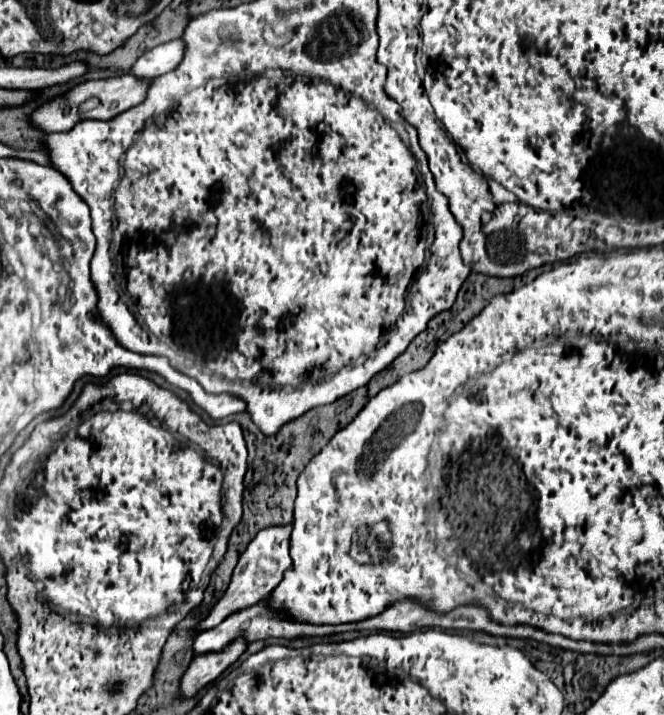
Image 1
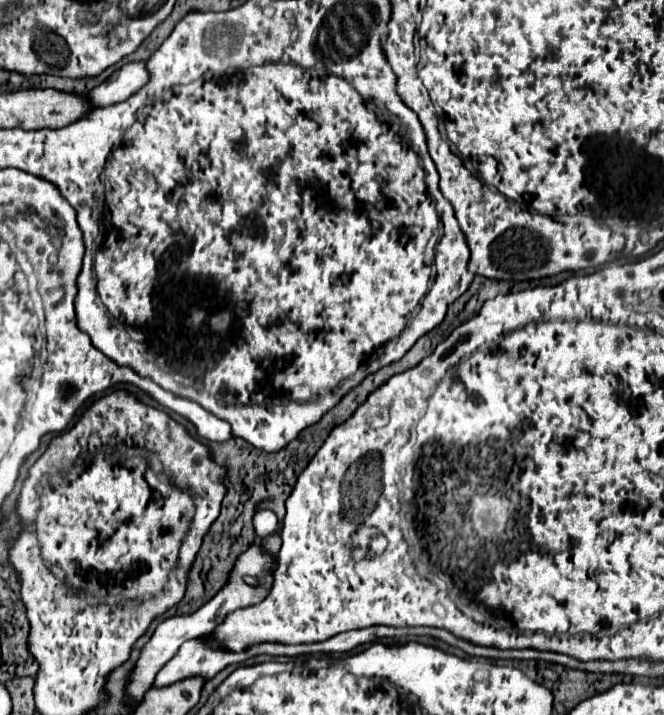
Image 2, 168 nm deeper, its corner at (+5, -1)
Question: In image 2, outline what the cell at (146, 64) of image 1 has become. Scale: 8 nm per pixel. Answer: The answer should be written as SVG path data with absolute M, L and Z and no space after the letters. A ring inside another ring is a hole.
M132 62L118 68L106 82L88 92L88 104L92 108L106 108L118 102L124 102L134 92L138 92L148 80L144 62Z

